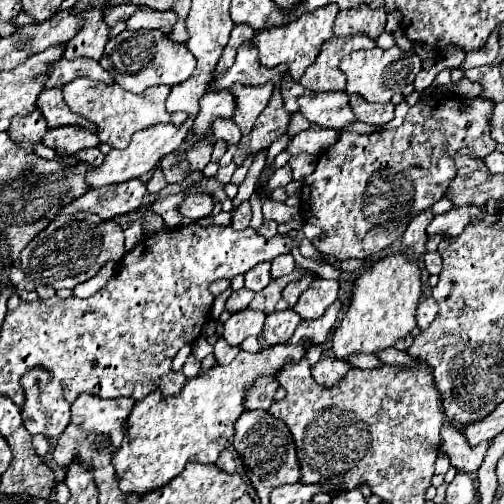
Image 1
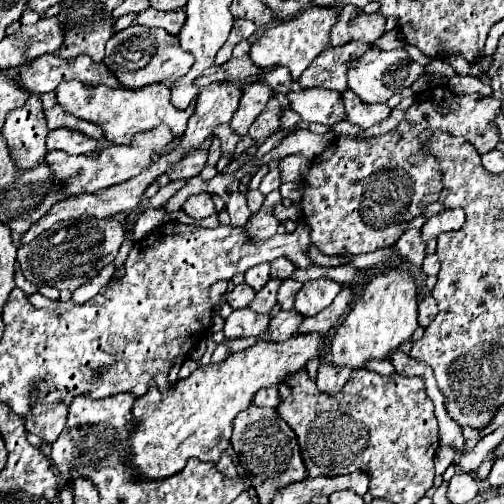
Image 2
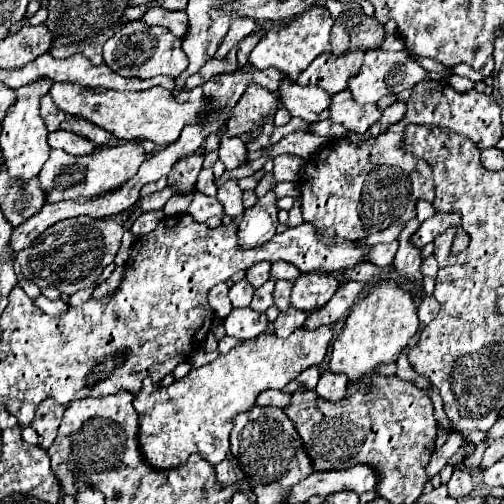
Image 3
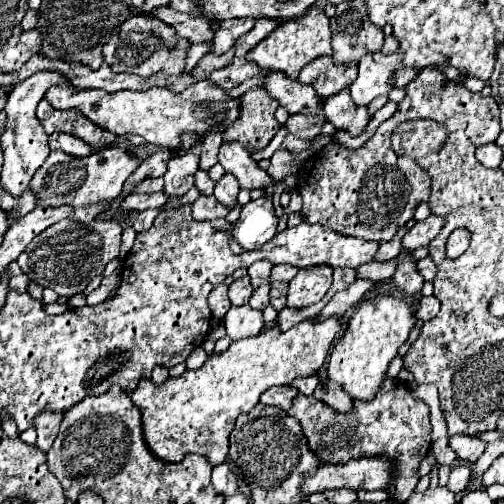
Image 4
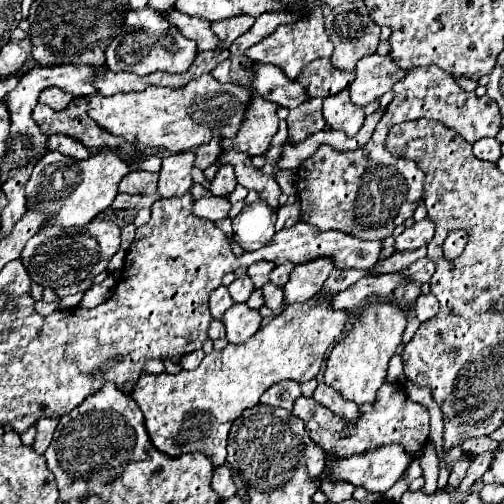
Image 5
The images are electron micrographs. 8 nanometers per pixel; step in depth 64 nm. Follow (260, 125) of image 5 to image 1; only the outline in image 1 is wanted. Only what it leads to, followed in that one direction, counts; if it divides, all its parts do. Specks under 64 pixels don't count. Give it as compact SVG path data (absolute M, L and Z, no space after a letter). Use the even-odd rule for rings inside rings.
M234 84L230 90L236 96L236 112L234 112L232 120L240 128L242 134L248 134L252 130L258 114L266 108L274 88L272 88L272 84L264 84L264 86Z

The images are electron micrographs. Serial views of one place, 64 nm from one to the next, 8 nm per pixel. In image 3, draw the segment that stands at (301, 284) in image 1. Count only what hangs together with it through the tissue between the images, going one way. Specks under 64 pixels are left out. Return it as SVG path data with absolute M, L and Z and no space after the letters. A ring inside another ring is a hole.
M278 280L276 282L276 288L274 288L274 306L280 312L290 306L290 288L292 288L292 282L286 282L286 280Z

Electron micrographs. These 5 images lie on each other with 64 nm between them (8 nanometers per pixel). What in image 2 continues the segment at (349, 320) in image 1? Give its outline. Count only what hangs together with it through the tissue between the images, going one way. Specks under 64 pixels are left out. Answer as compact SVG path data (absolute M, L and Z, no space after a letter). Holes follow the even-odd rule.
M384 268L368 278L362 294L356 298L352 310L338 326L332 338L332 364L338 368L366 368L370 360L386 360L406 342L418 328L416 312L416 284L412 272Z

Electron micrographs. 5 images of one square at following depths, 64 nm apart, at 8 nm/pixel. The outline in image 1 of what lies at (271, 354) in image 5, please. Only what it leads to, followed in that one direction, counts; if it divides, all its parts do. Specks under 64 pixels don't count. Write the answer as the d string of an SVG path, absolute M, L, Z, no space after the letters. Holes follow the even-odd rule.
M288 342L262 348L256 354L240 352L230 364L226 364L226 366L216 364L208 372L202 372L202 374L190 378L184 384L184 388L174 396L164 398L156 390L156 392L150 392L144 400L138 400L134 404L130 416L128 416L126 438L122 442L122 448L120 448L120 452L114 454L114 460L112 460L116 474L120 478L120 488L124 492L144 494L144 492L150 492L154 488L164 486L168 480L178 476L184 470L184 466L192 460L196 460L200 464L216 462L220 452L228 446L228 440L234 434L234 420L244 412L244 396L254 386L254 382L260 376L276 376L276 372L280 372L280 368L284 368L286 362L296 364L304 356L306 356L306 344L294 344L292 346Z

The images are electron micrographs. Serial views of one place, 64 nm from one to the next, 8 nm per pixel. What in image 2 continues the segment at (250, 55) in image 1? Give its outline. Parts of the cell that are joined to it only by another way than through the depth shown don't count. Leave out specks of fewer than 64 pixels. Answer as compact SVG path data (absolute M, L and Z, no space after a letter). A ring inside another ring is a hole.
M240 42L234 52L232 52L232 60L228 60L222 66L210 66L204 70L204 76L196 78L196 88L204 88L208 84L220 82L220 80L230 80L230 82L246 82L256 74L262 74L262 70L258 66L252 64L250 56L248 56L250 44L248 42Z

